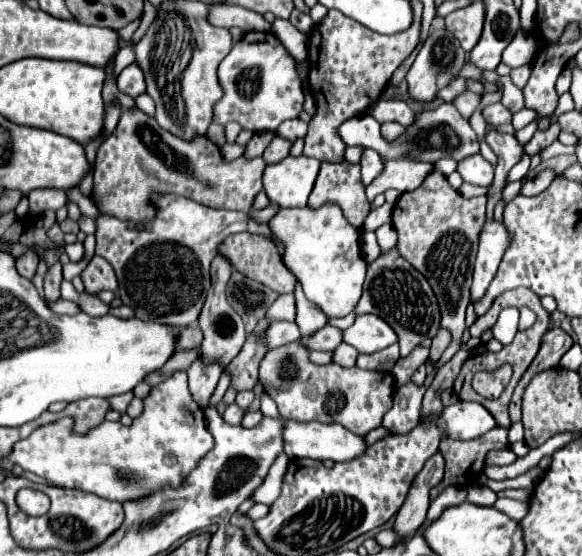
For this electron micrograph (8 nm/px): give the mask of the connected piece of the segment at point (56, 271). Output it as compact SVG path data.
M56 261L48 267L44 275L44 297L46 301L56 301L60 297L60 283L62 283L62 265Z

